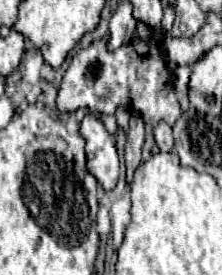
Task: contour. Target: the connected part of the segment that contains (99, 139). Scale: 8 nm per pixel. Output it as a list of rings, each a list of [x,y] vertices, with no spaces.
[[[86,115],[80,125],[80,135],[86,139],[86,167],[110,191],[118,181],[118,155],[116,139],[104,129],[96,115]]]

